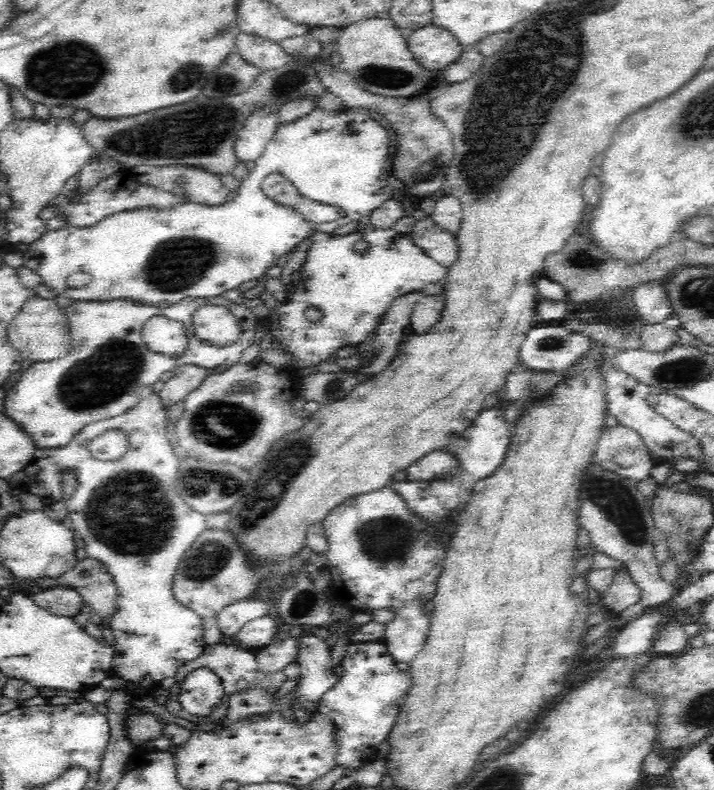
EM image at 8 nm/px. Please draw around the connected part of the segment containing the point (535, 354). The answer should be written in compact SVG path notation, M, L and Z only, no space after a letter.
M537 323L525 334L522 346L520 346L520 360L525 370L536 372L554 372L562 374L573 362L582 355L589 354L594 341L582 332L569 330L562 327L562 323Z

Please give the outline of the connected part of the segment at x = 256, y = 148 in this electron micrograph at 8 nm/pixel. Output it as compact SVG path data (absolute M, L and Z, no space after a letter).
M266 107L254 109L235 140L234 149L239 160L255 161L271 142L280 124L276 111Z

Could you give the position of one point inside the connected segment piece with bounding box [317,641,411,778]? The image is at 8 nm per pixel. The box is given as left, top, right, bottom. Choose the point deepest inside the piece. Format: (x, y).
(364, 704)

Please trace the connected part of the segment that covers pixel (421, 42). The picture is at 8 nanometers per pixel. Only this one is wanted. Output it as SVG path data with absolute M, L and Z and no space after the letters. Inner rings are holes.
M434 24L407 33L406 39L416 63L428 71L446 69L458 60L464 49L448 30Z

